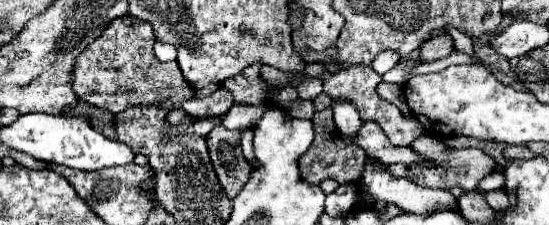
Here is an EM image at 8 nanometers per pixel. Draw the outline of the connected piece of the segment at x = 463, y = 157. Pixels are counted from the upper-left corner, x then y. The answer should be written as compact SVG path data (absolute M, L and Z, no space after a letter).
M423 134L421 138L417 138L411 148L415 152L419 152L427 162L435 162L437 166L425 166L425 168L411 168L411 176L409 180L413 180L415 184L421 186L433 186L433 188L451 188L451 186L461 186L463 190L471 192L473 188L477 188L479 180L483 180L487 174L493 172L495 160L491 156L487 156L483 150L479 148L465 148L465 150L455 150L455 148L447 148L439 138L433 138L429 134Z

